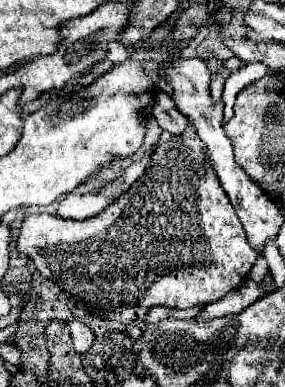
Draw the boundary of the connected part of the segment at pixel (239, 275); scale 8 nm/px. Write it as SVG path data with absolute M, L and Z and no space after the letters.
M193 127L161 143L153 151L143 177L99 215L83 221L49 213L27 215L21 225L17 247L35 261L45 279L55 281L61 289L79 297L95 317L121 323L143 321L147 309L155 305L187 309L219 301L229 291L243 285L259 255L257 249L249 245L241 221L233 205L229 205L227 193L221 185L215 185L211 163L205 157L199 161L199 137L193 133Z

